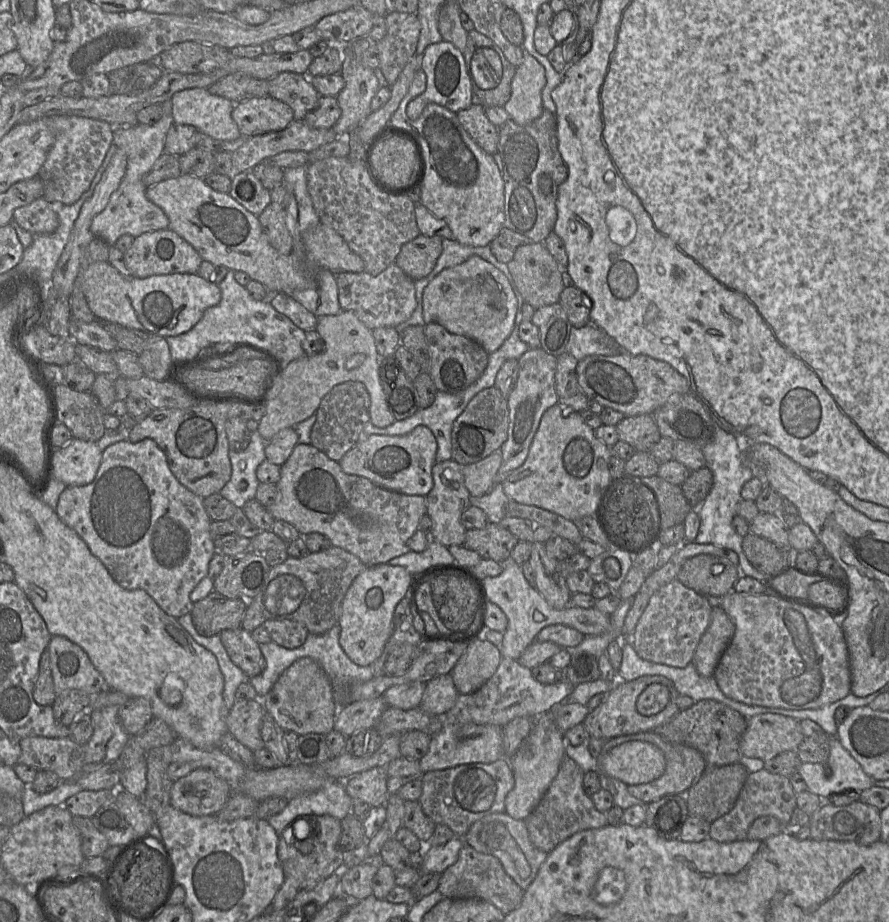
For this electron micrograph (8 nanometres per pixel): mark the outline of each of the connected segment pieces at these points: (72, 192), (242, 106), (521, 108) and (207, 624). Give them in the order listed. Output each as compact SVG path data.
M55 115L42 119L55 136L55 142L38 175L43 182L44 198L49 203L74 204L89 189L113 145L115 127L102 120L79 116Z
M251 96L236 103L232 118L245 137L285 129L293 120L293 110L284 102L272 98Z
M524 50L523 55L523 62L512 79L511 96L503 106L510 119L520 125L534 121L542 114L542 90L546 84L543 66Z
M216 591L193 603L190 612L197 632L204 637L220 635L224 630L239 629L249 600L229 599Z

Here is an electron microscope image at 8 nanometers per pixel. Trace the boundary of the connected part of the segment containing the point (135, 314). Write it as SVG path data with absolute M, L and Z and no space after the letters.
M108 261L91 263L82 275L82 291L90 310L98 321L162 337L177 336L189 331L206 309L221 300L221 290L201 276L188 273L154 275L147 278L123 276Z

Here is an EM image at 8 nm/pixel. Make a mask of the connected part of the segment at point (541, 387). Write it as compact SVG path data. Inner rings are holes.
M530 348L518 359L516 385L507 397L509 409L508 436L500 449L502 462L494 478L494 485L501 484L511 471L524 463L542 415L549 407L558 404L555 387L556 369L557 357L548 354L542 348Z

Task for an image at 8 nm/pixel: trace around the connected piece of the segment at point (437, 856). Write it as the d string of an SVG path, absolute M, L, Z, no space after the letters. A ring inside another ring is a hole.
M455 836L441 846L425 845L423 849L423 863L420 870L421 875L427 873L442 874L457 861L459 852L464 844L464 839Z

